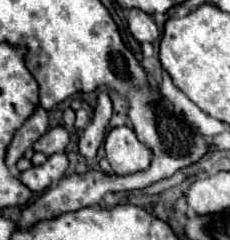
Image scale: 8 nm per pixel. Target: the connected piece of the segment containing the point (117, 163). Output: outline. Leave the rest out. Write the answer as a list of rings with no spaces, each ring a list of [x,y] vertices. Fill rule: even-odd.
[[[115,127],[105,137],[105,153],[117,175],[145,171],[151,163],[151,149],[143,145],[131,127]]]

